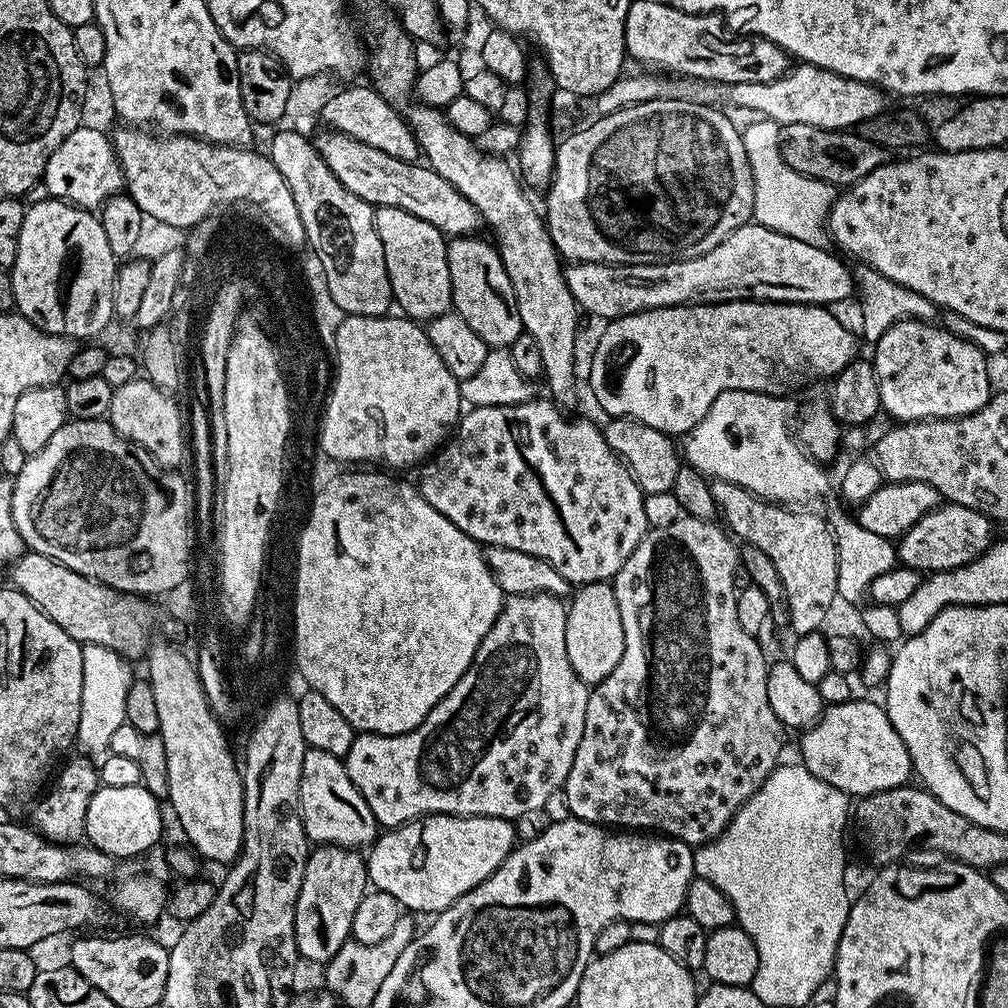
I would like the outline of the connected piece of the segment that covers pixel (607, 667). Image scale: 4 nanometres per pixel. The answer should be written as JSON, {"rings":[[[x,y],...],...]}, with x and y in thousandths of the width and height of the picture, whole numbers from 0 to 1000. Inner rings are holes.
{"rings":[[[606,578],[581,579],[570,584],[563,600],[562,649],[569,669],[584,681],[595,679],[613,661],[619,644],[617,609],[613,609],[613,593]],[[571,587],[571,592],[570,591]]]}

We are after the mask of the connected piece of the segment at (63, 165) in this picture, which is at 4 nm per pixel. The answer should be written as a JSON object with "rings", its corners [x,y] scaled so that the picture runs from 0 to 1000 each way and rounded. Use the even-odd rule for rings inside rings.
{"rings":[[[80,125],[72,129],[50,153],[46,161],[42,187],[45,187],[49,195],[57,198],[65,198],[76,206],[88,208],[98,207],[110,194],[117,190],[111,178],[120,174],[119,164],[115,161],[115,148],[112,147],[108,132],[99,127]]]}

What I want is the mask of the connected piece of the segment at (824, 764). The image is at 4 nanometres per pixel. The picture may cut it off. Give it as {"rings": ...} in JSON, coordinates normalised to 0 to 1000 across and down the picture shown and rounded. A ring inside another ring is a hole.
{"rings":[[[846,692],[838,698],[822,698],[809,718],[797,723],[794,734],[794,750],[799,762],[804,764],[815,776],[823,776],[835,784],[842,792],[856,792],[884,782],[895,782],[905,770],[905,750],[901,747],[901,738],[896,734],[894,723],[885,719],[886,711],[872,697],[865,694]]]}

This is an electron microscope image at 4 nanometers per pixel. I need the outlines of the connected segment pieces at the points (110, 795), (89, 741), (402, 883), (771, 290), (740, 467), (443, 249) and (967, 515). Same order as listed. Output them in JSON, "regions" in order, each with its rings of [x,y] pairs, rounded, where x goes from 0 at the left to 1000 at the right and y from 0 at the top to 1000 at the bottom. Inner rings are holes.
{"regions":[[[[142,778],[133,780],[102,780],[96,782],[89,801],[85,804],[83,828],[90,840],[101,843],[106,849],[139,849],[161,833],[159,794],[149,788]]],[[[85,639],[81,642],[81,696],[79,697],[79,719],[74,737],[80,738],[87,748],[107,746],[107,737],[117,720],[125,717],[125,688],[133,674],[128,656],[122,650],[105,641]]],[[[422,808],[414,813],[405,813],[393,821],[378,824],[363,845],[368,880],[374,885],[391,887],[398,902],[406,906],[440,905],[450,894],[458,891],[458,887],[462,887],[467,881],[473,881],[482,871],[486,871],[486,867],[490,867],[490,863],[494,863],[494,859],[498,859],[501,851],[513,840],[512,819],[509,814],[493,810]]],[[[743,220],[732,224],[732,228],[728,228],[719,236],[712,244],[708,244],[708,248],[704,248],[695,254],[689,254],[684,258],[670,258],[669,260],[652,260],[651,262],[576,262],[567,260],[560,266],[560,279],[562,284],[565,284],[565,292],[569,292],[572,303],[576,307],[579,306],[587,313],[596,313],[599,319],[614,317],[617,313],[624,313],[630,310],[644,310],[650,306],[664,306],[665,304],[673,304],[674,302],[715,302],[721,298],[761,298],[763,300],[777,300],[779,302],[813,302],[814,304],[829,304],[825,302],[833,302],[836,298],[841,298],[847,294],[847,270],[836,262],[836,257],[829,256],[828,249],[819,250],[813,246],[813,241],[801,242],[792,236],[784,236],[775,230],[764,228],[760,224],[749,220]]],[[[724,387],[712,391],[700,415],[696,415],[696,419],[692,419],[692,423],[688,423],[687,428],[678,434],[677,448],[682,459],[699,473],[728,478],[757,496],[764,496],[775,502],[793,501],[793,496],[800,495],[805,488],[819,483],[821,472],[813,465],[816,463],[800,451],[797,443],[788,436],[787,430],[786,433],[782,430],[782,405],[774,397],[777,396],[760,389]]],[[[373,206],[373,227],[379,236],[379,252],[383,252],[383,268],[387,272],[389,297],[402,314],[414,319],[430,317],[448,306],[446,264],[442,260],[444,244],[440,231],[427,220],[411,216],[403,208]]],[[[943,498],[921,508],[897,528],[889,542],[890,555],[900,563],[913,569],[924,569],[958,562],[966,558],[986,539],[985,517],[970,506],[962,506]],[[935,514],[935,519],[931,515]],[[923,520],[923,521],[921,521]]]]}

